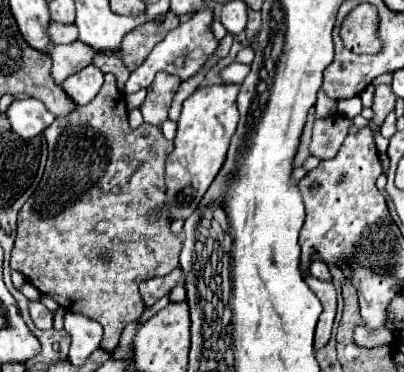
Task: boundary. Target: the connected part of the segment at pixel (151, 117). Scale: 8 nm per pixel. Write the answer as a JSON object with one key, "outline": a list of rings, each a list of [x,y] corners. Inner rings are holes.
{"outline":[[[166,72],[156,74],[154,82],[148,88],[148,96],[140,106],[140,112],[146,124],[160,126],[164,120],[168,120],[168,110],[170,110],[174,94],[178,92],[180,82],[182,80],[174,74],[166,74]]]}

